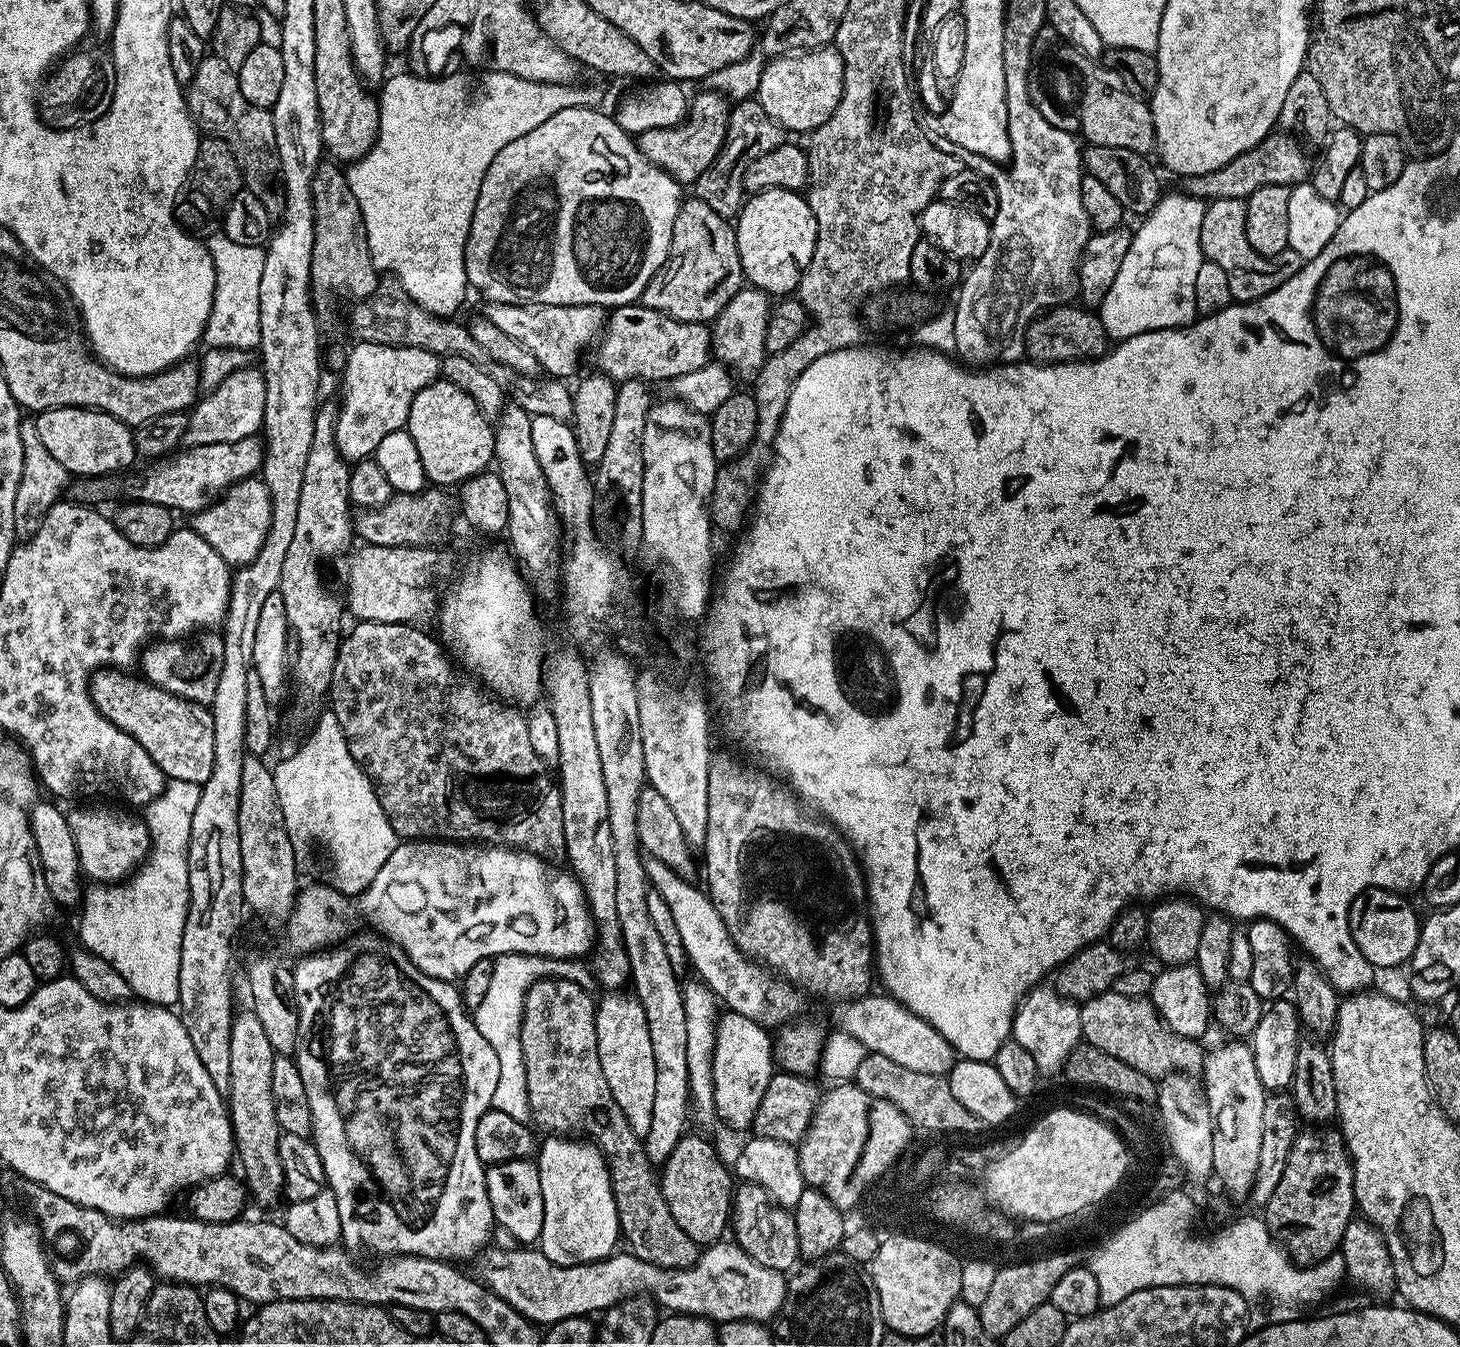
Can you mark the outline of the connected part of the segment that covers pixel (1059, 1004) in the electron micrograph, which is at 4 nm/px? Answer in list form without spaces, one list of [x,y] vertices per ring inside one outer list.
[[[1039,984],[1020,1000],[1012,1020],[1011,1037],[1034,1057],[1041,1075],[1057,1074],[1063,1069],[1070,1053],[1081,1043],[1081,1014],[1079,1005],[1056,991],[1053,985]]]

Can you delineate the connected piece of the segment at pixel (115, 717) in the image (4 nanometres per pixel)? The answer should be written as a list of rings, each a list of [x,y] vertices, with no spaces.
[[[102,668],[92,674],[90,691],[94,706],[114,726],[130,734],[154,758],[168,780],[203,786],[214,770],[214,718],[205,705],[192,704],[139,675],[118,668]]]

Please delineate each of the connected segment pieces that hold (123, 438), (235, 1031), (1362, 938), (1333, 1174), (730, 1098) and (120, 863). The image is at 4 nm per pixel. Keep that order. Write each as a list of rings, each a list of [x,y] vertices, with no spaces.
[[[48,408],[45,412],[35,417],[38,438],[42,438],[42,446],[50,450],[62,466],[76,478],[87,478],[89,476],[111,477],[112,472],[120,472],[128,468],[138,460],[136,454],[136,437],[133,429],[124,424],[118,418],[114,418],[109,412],[99,412],[97,408]]]
[[[237,1011],[232,1018],[230,1030],[230,1086],[226,1093],[228,1115],[232,1118],[232,1136],[236,1139],[235,1155],[240,1160],[239,1171],[253,1201],[260,1204],[276,1204],[284,1196],[284,1171],[278,1158],[278,1142],[282,1135],[276,1117],[276,1099],[272,1089],[274,1058],[278,1055],[266,1038],[262,1022],[252,1011]]]
[[[1367,888],[1352,899],[1348,910],[1348,930],[1352,939],[1362,950],[1362,958],[1372,964],[1373,969],[1396,968],[1403,965],[1414,954],[1420,937],[1421,921],[1399,892],[1388,888]]]
[[[1332,1130],[1321,1139],[1312,1132],[1297,1133],[1287,1154],[1285,1169],[1274,1188],[1274,1193],[1262,1206],[1262,1217],[1271,1232],[1283,1244],[1288,1256],[1298,1265],[1309,1265],[1326,1258],[1340,1247],[1343,1230],[1354,1218],[1356,1212],[1353,1194],[1353,1170],[1339,1131]]]
[[[729,1010],[717,1019],[712,1059],[714,1106],[716,1120],[728,1128],[751,1129],[762,1094],[766,1094],[768,1089],[774,1071],[774,1040],[771,1035],[768,1037],[764,1026],[759,1020],[751,1020]]]
[[[76,808],[67,813],[68,825],[76,843],[81,873],[92,882],[107,886],[124,882],[148,859],[152,839],[139,815],[111,812],[108,808]]]

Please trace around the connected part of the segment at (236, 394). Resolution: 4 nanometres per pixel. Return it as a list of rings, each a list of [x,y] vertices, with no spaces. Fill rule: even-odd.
[[[255,367],[238,369],[216,389],[209,391],[191,409],[186,420],[183,443],[191,446],[214,442],[238,442],[247,436],[255,436],[263,429],[265,410],[266,382],[263,371]]]

